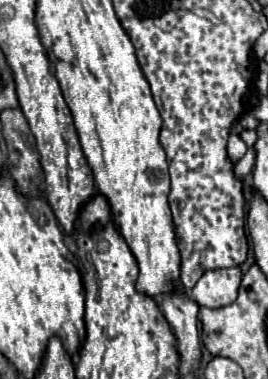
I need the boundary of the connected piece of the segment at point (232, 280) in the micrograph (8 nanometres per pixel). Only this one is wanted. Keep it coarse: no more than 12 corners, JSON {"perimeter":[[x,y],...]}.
{"perimeter":[[240,268],[206,272],[190,298],[206,308],[238,298]]}

